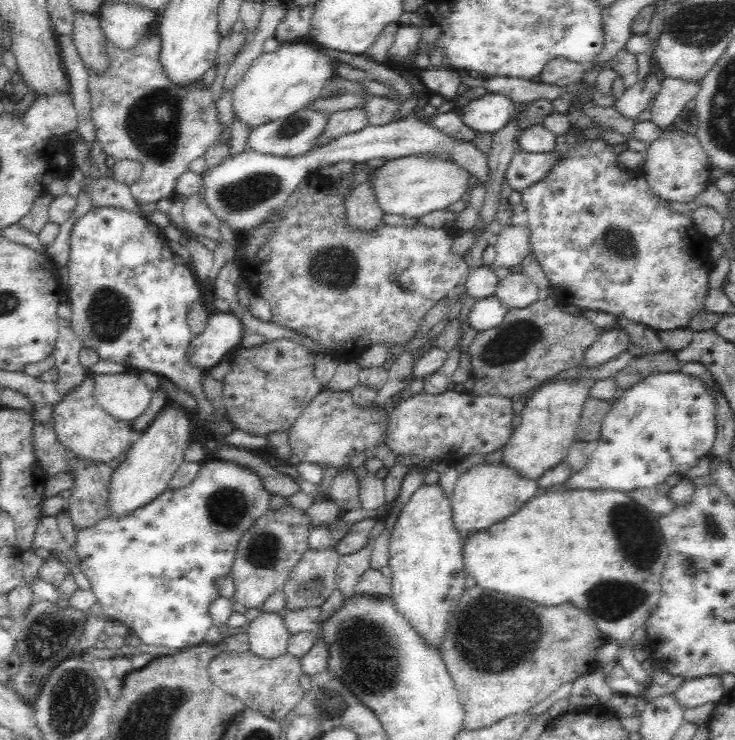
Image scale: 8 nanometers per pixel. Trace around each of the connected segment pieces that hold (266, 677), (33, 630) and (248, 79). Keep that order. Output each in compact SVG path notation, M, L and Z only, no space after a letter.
M222 648L222 652L210 662L208 672L216 686L238 697L245 704L245 708L260 712L278 722L288 716L305 694L298 682L302 674L300 659L290 656L287 652L278 658L266 660L251 652L237 654Z
M38 599L30 603L18 621L20 621L20 633L15 639L14 650L19 656L20 663L18 672L11 677L10 686L22 702L30 705L38 698L44 678L62 660L76 656L76 645L80 636L84 634L88 613L50 600Z
M310 41L285 43L274 51L263 52L232 90L235 116L248 128L292 116L322 96L324 86L336 77L335 65L334 58Z

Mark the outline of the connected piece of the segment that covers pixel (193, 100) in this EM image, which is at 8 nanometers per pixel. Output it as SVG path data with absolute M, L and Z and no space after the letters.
M154 35L152 37L142 38L136 47L130 50L120 50L116 49L116 47L107 44L108 48L108 61L110 61L110 66L108 66L108 70L104 73L96 73L89 72L90 80L88 82L88 87L90 87L90 97L91 97L91 118L93 120L93 125L95 128L95 135L98 144L100 144L100 150L104 153L106 158L114 158L114 160L120 159L132 159L136 162L140 162L143 166L142 174L140 178L135 183L129 185L131 188L132 196L135 200L144 201L144 202L156 202L161 198L172 198L175 194L174 187L176 184L176 180L178 180L178 176L183 172L186 172L188 169L188 164L192 162L192 160L196 160L196 158L200 158L200 156L204 157L206 151L210 146L222 136L222 132L224 132L224 123L220 121L219 111L217 108L217 101L214 100L214 94L212 93L212 89L210 85L206 85L204 83L204 79L200 77L198 80L185 84L178 85L168 77L166 74L166 69L164 69L164 65L162 65L162 61L160 61L160 51L161 51L161 41L158 35Z

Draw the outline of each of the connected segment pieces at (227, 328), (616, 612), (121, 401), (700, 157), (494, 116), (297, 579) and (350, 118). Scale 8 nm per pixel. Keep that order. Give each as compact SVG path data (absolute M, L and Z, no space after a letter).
M217 311L209 315L204 332L193 336L188 357L192 365L208 371L229 358L241 345L242 337L241 320L229 311Z
M562 486L550 487L539 491L532 496L520 510L515 514L504 518L501 522L488 526L488 529L480 529L472 531L463 539L462 549L463 571L466 577L474 579L475 586L480 586L484 590L498 590L502 594L508 596L516 596L516 598L524 598L524 600L532 600L536 604L544 604L544 606L558 606L558 604L566 603L580 610L583 610L595 622L598 630L605 633L610 641L617 642L619 648L624 644L629 644L632 634L645 626L648 617L656 610L661 595L661 575L666 561L670 554L668 543L662 535L659 526L659 517L648 511L642 504L632 500L626 492L610 491L610 490L568 490Z
M135 374L94 375L94 397L113 417L134 422L144 414L153 396L152 390Z
M680 129L663 132L660 138L650 142L647 148L647 159L641 165L644 178L652 194L663 202L680 202L690 204L698 194L704 192L711 181L711 163L707 152L702 148L696 135L688 135Z
M485 92L477 100L457 109L461 121L480 132L494 134L511 121L517 112L518 104L502 93Z
M333 547L328 550L307 550L301 556L300 562L292 569L286 584L282 586L282 593L286 597L281 610L275 613L282 618L286 612L296 612L304 608L321 608L329 600L333 591L337 588L336 572L339 566L341 554Z
M362 109L334 112L330 114L322 132L314 139L310 148L321 147L343 135L356 132L367 123L366 112Z

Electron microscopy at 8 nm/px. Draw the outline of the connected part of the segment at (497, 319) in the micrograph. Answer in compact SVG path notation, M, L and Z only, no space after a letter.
M495 294L478 299L467 316L467 324L477 331L494 328L502 322L507 310L507 306Z

